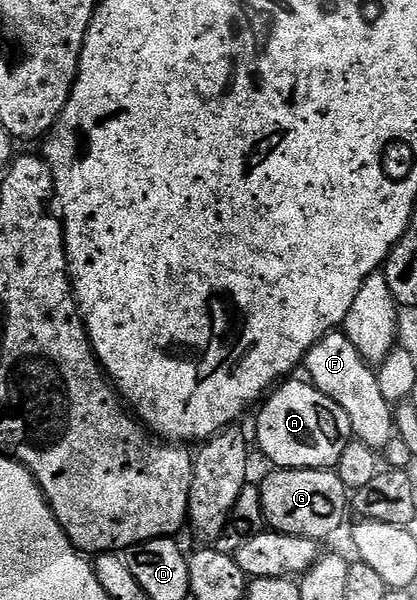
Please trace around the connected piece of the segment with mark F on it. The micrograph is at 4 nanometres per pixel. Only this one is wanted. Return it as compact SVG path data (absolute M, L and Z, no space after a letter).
M336 330L321 338L321 342L314 344L307 351L305 369L306 379L315 385L321 394L333 398L345 414L349 414L349 422L354 439L361 444L367 444L376 450L385 450L391 440L396 439L395 415L390 403L381 394L378 386L376 369L364 360L363 355L349 342L347 333Z

